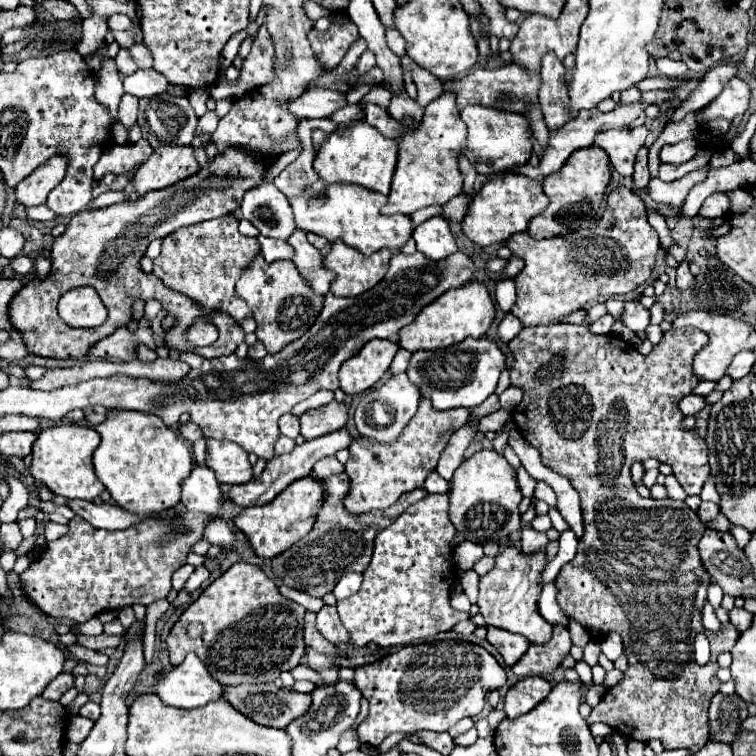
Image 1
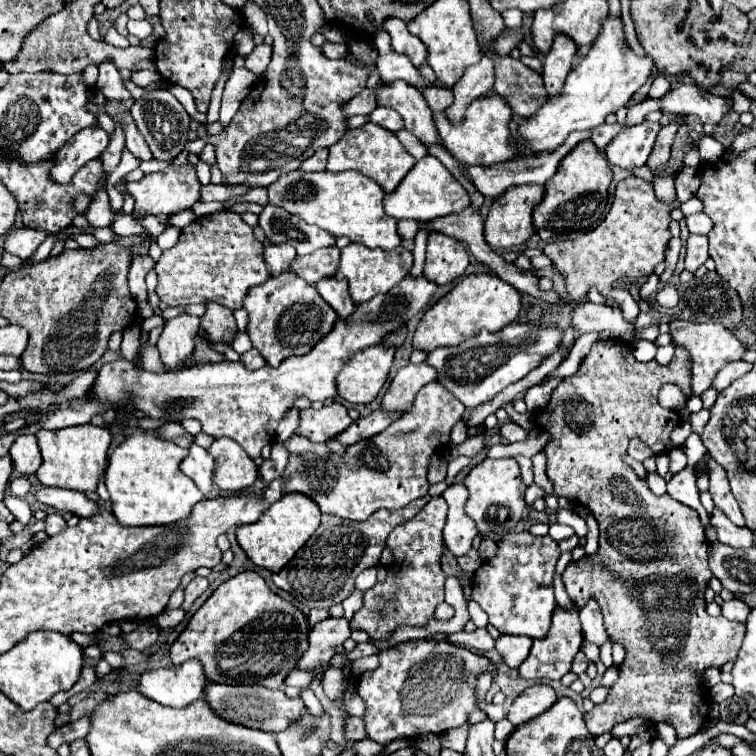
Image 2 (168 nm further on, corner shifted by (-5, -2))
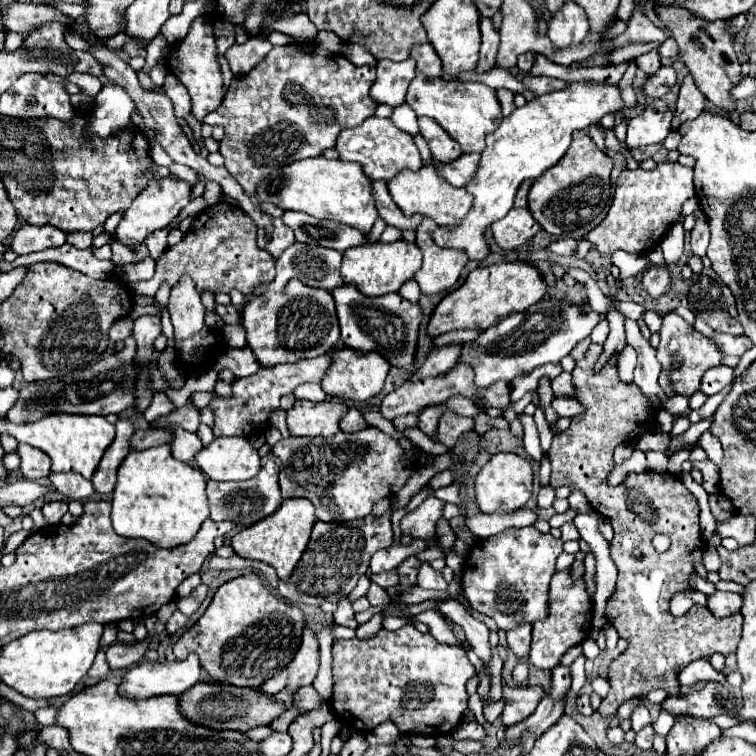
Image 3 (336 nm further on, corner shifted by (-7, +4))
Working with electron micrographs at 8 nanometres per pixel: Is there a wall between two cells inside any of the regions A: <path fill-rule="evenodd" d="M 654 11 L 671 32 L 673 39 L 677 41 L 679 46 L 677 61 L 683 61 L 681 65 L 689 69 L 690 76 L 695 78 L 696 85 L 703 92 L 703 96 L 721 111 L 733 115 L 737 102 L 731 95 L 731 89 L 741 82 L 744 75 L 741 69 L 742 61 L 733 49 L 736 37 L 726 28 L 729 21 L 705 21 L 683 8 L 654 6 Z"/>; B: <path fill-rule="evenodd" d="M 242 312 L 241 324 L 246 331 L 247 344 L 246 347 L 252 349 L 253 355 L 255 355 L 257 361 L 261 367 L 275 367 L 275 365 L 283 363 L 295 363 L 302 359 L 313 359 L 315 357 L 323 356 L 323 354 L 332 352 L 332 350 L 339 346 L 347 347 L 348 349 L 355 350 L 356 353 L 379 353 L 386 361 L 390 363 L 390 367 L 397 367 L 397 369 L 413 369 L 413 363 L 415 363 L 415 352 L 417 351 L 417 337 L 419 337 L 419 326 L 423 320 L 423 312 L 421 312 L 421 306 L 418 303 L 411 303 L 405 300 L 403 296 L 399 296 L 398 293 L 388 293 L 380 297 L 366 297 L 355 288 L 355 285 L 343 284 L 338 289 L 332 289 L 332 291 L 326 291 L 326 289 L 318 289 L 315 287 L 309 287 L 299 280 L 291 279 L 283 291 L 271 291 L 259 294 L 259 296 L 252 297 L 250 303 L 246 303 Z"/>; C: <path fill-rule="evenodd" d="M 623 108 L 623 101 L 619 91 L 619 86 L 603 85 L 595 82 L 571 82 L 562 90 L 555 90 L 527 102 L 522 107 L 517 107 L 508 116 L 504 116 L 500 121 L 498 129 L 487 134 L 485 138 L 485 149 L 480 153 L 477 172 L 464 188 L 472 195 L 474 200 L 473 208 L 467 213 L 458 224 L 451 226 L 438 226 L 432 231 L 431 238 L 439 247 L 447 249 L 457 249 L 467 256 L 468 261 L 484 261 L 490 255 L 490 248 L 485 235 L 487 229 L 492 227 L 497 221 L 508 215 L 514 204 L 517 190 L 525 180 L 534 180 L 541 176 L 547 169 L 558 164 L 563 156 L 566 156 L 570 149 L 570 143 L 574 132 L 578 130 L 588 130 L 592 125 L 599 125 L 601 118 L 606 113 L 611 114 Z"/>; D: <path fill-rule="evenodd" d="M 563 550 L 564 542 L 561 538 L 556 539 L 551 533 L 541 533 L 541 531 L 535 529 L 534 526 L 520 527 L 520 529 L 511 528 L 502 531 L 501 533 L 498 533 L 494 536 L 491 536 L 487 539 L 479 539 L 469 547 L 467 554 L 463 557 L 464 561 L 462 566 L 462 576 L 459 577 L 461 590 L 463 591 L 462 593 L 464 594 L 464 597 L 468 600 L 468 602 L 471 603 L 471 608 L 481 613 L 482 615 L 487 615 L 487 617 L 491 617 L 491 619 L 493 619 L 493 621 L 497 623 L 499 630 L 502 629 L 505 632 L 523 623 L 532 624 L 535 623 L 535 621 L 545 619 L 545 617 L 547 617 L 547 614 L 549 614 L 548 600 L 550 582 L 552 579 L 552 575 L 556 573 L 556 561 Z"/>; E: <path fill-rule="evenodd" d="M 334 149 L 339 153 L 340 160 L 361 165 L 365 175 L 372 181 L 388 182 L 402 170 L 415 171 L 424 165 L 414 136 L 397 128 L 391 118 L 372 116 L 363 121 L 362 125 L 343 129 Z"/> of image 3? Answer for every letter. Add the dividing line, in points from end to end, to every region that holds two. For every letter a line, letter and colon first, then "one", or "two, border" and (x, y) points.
A: one
B: two, border (330, 291), (334, 301), (341, 344)
C: one
D: one
E: one

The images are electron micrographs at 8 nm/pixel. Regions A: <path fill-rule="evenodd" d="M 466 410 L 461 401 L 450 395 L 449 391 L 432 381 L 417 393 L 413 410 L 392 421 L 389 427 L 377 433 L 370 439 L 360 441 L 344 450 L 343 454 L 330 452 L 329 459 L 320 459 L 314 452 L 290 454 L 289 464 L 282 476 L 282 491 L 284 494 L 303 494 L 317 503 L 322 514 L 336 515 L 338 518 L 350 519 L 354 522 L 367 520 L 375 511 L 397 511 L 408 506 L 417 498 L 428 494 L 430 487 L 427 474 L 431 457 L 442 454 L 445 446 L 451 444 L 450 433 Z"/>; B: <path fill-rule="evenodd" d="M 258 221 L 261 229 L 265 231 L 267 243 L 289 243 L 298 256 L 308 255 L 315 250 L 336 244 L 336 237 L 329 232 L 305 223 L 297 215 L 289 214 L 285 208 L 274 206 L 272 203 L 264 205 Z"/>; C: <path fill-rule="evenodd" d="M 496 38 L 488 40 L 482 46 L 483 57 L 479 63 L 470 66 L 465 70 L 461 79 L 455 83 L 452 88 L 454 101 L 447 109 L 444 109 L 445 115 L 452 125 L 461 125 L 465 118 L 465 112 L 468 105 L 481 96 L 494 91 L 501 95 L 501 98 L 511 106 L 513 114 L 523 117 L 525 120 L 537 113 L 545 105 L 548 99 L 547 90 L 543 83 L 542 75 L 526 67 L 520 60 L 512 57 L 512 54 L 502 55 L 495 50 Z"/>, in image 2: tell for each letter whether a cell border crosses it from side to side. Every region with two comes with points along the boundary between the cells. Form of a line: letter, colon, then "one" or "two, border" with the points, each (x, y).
A: one
B: one
C: two, border (484, 56), (488, 56), (493, 63), (494, 78), (492, 90)

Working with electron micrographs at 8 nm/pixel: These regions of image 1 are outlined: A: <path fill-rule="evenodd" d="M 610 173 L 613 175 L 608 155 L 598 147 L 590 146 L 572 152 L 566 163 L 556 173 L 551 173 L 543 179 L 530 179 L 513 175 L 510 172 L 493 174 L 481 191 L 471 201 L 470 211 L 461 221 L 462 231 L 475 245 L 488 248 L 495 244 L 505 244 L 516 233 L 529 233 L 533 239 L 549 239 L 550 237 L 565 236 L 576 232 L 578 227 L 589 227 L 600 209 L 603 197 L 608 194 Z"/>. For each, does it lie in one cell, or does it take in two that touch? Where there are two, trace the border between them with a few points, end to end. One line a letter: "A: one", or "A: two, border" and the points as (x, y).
A: two, border (540, 179), (539, 181), (548, 203), (529, 221), (527, 231)

